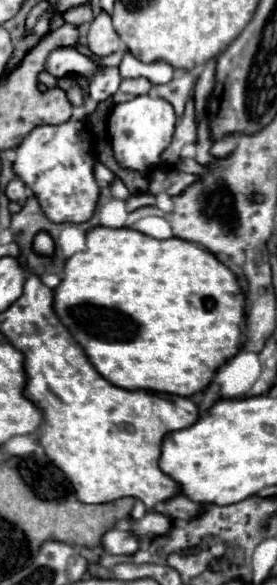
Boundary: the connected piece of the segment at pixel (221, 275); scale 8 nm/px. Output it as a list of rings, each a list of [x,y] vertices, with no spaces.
[[[98,226],[86,234],[86,248],[82,252],[76,252],[68,258],[64,268],[64,280],[54,290],[54,310],[64,322],[64,326],[72,332],[78,344],[82,344],[84,352],[88,354],[94,368],[114,386],[120,386],[124,390],[152,390],[162,394],[178,394],[178,396],[194,396],[204,392],[218,372],[220,366],[224,366],[230,358],[234,358],[240,352],[242,346],[242,324],[246,316],[246,292],[240,284],[240,278],[222,264],[212,252],[202,250],[200,246],[182,240],[182,238],[170,238],[170,240],[158,240],[150,238],[138,230],[132,228],[106,228]]]

